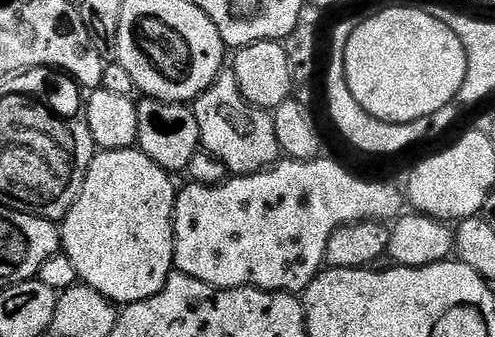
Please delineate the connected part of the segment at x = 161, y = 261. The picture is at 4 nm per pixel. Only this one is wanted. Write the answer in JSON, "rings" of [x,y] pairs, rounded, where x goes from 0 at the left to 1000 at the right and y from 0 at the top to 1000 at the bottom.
{"rings":[[[279,442],[255,448],[202,448],[188,457],[186,484],[174,513],[174,537],[166,549],[162,579],[154,588],[154,602],[139,620],[135,638],[125,653],[125,745],[135,757],[137,772],[149,786],[154,825],[168,849],[196,864],[208,887],[218,890],[228,905],[257,905],[263,899],[285,899],[303,881],[311,881],[339,840],[339,828],[352,810],[356,754],[352,751],[352,691],[349,644],[356,641],[356,585],[360,555],[347,546],[349,522],[341,510],[329,507],[303,466],[295,466]]]}

